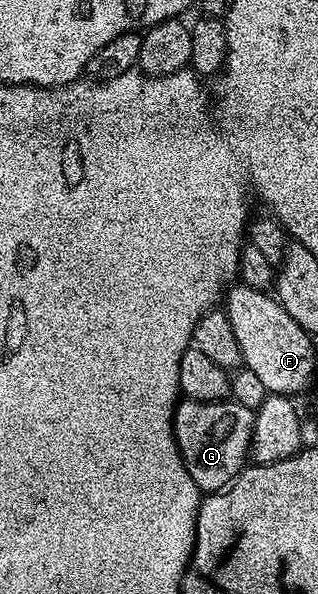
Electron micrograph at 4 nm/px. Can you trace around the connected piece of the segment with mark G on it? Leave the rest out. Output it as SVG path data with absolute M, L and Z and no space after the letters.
M195 398L179 401L174 416L174 439L199 491L216 494L230 486L246 469L250 458L250 429L254 411L233 400L198 402Z

